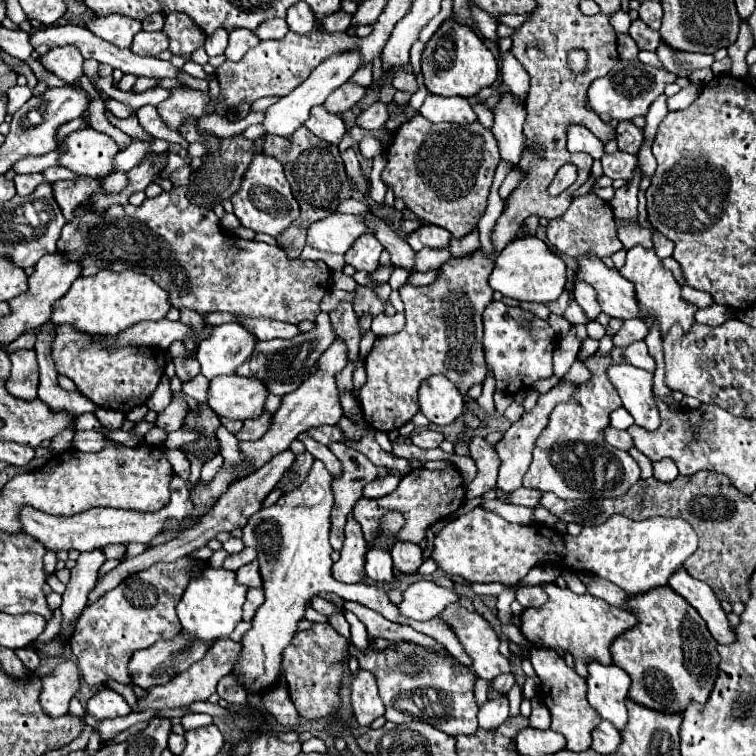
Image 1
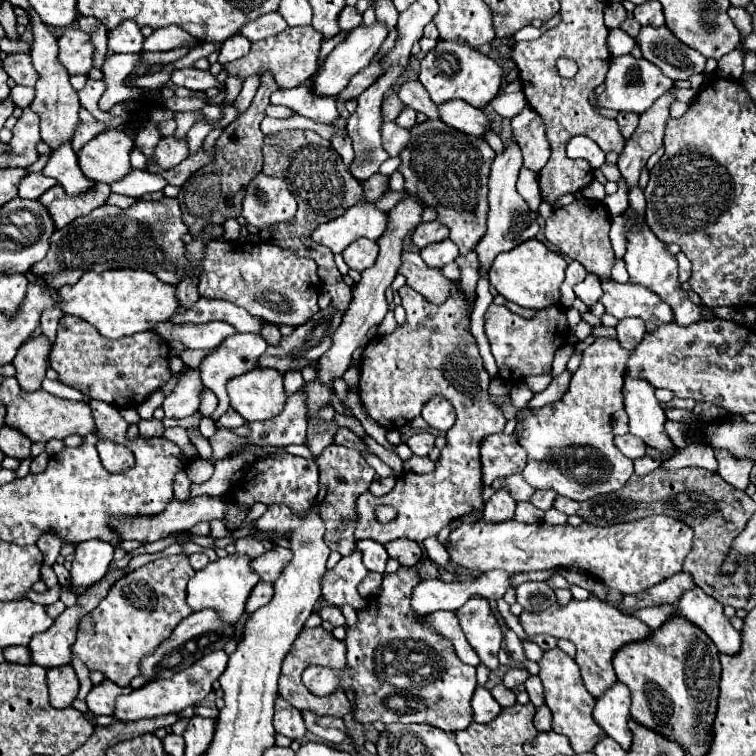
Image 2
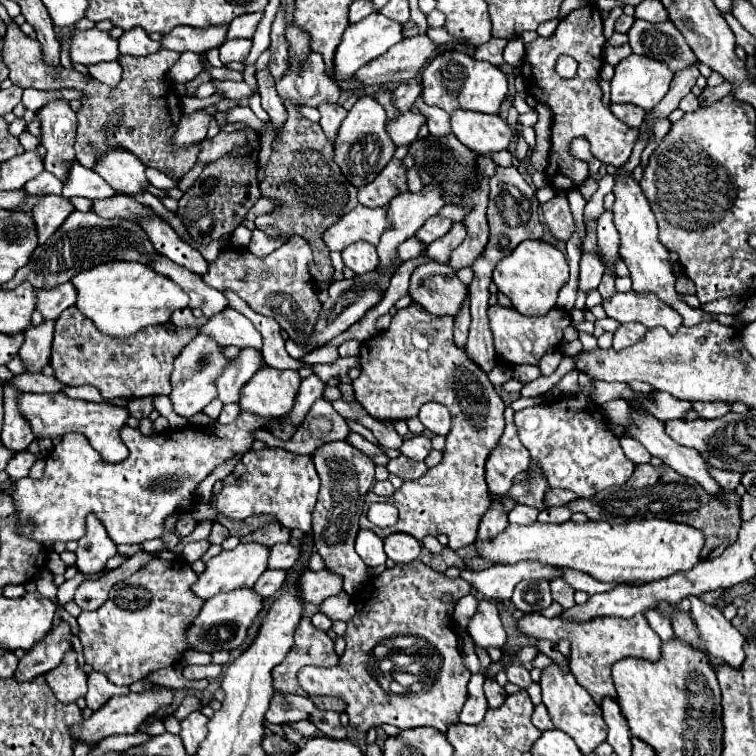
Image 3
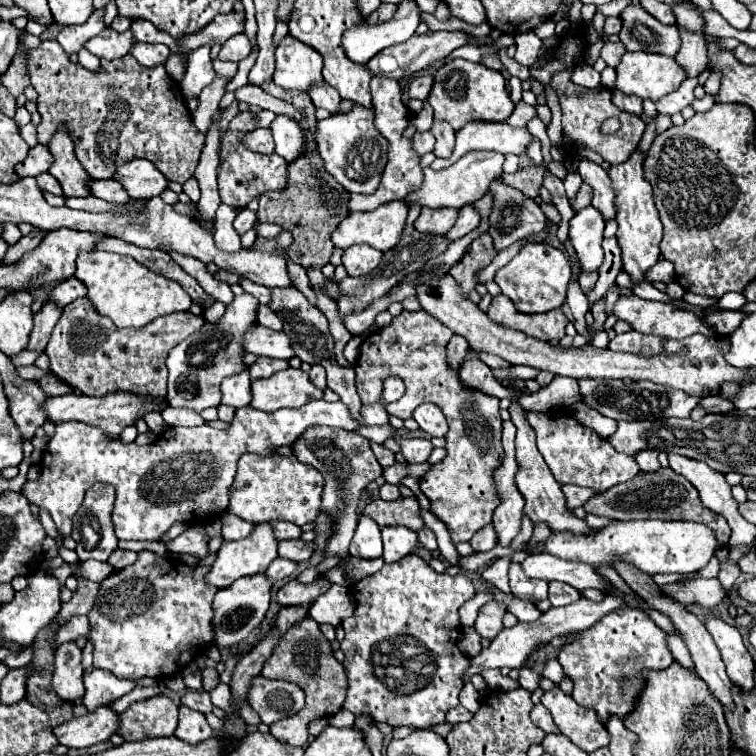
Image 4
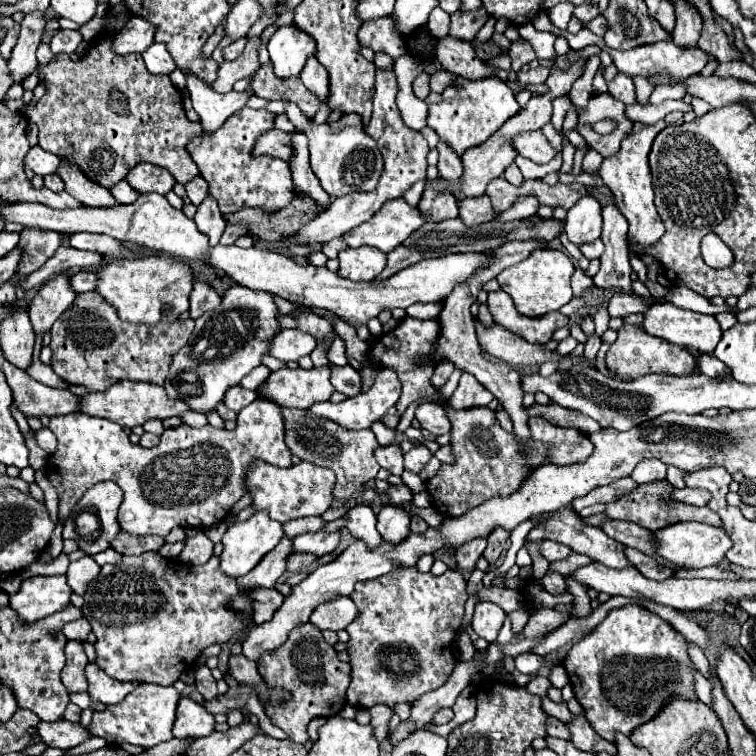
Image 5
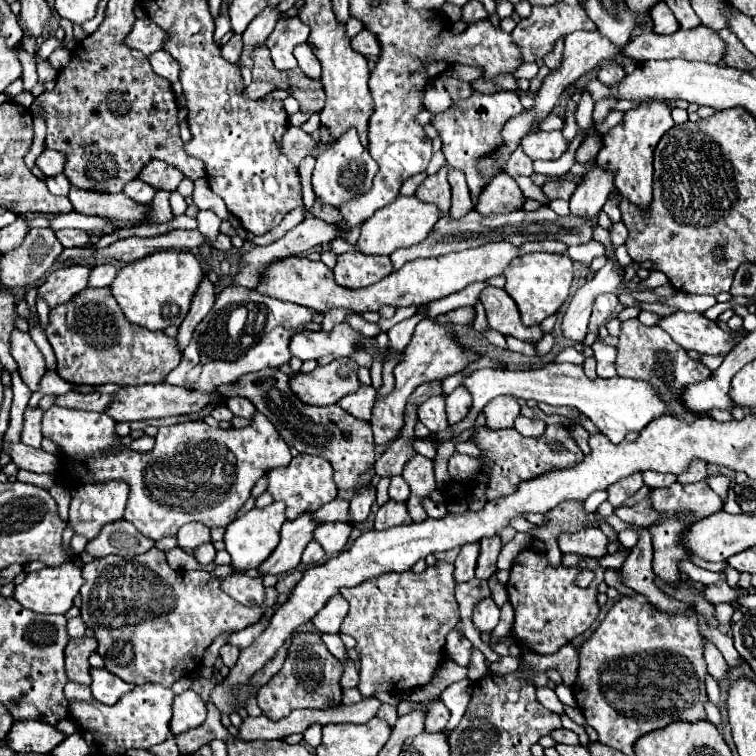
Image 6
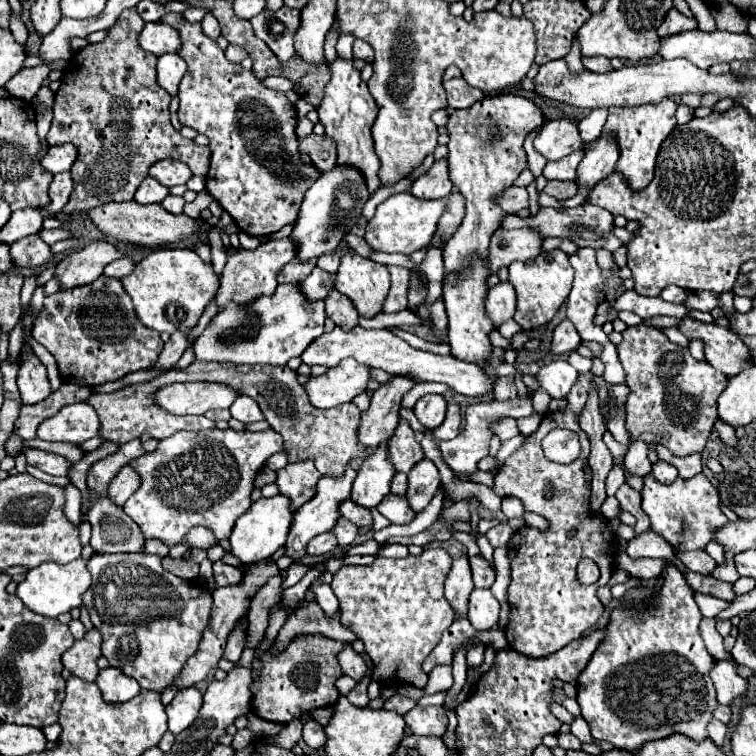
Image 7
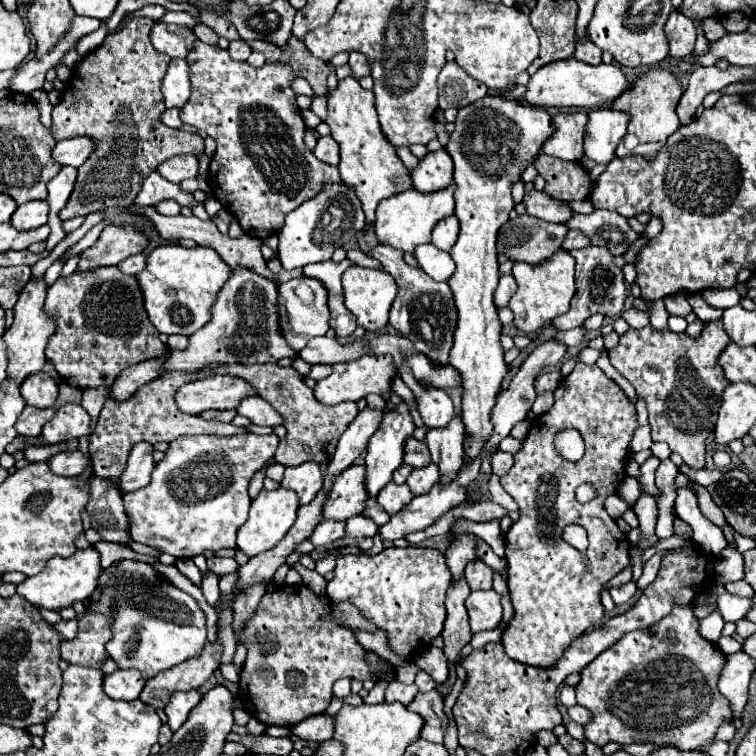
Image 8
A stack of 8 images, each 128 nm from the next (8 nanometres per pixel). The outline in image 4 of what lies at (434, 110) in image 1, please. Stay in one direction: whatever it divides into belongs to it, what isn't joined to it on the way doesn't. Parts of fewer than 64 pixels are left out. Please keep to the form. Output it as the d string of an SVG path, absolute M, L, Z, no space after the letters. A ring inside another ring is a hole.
M472 122L456 132L455 138L454 156L447 159L436 158L430 165L433 170L439 171L451 166L464 152L470 150L492 150L500 154L520 156L532 142L532 134L528 132L528 128L512 128L506 122Z

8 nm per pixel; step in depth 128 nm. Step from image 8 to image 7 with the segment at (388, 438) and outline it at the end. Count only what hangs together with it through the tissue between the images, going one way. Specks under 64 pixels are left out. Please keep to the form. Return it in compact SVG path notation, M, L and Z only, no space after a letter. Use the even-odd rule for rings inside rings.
M382 442L358 470L358 476L352 486L352 500L364 508L374 508L390 494L390 482L396 474L388 458L388 442Z

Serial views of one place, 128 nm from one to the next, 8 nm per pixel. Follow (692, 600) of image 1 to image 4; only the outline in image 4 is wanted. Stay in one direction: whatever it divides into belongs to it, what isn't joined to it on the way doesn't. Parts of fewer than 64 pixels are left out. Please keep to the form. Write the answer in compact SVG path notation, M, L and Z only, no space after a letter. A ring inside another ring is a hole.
M714 616L706 620L706 628L720 650L722 662L726 664L726 674L732 684L742 692L750 692L754 688L754 662L742 642L740 632Z

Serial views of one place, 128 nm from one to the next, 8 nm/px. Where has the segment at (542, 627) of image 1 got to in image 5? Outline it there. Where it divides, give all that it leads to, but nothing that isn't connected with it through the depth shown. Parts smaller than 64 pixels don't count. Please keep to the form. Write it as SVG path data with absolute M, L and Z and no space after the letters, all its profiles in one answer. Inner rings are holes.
M636 604L610 610L608 616L588 636L572 646L564 660L564 668L570 676L574 696L586 712L586 720L594 732L608 742L616 742L618 732L630 736L634 728L652 720L670 702L672 696L680 696L692 702L698 698L694 692L694 664L688 656L688 640L668 622L652 616L652 612Z

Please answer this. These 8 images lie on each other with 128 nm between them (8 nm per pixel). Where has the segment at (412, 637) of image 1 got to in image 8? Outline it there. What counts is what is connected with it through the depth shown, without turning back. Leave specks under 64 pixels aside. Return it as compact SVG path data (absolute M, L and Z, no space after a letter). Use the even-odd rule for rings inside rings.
M212 556L206 560L208 562L208 570L214 572L214 574L230 574L230 572L236 572L238 570L238 564L234 558L218 558L218 556Z

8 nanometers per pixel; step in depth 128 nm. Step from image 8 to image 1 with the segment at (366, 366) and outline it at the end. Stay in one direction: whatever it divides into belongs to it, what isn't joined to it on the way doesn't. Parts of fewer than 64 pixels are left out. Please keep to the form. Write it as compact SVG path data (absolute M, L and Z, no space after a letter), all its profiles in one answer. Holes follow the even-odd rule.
M218 376L210 382L208 406L218 414L232 420L260 418L268 388L258 378L244 376Z

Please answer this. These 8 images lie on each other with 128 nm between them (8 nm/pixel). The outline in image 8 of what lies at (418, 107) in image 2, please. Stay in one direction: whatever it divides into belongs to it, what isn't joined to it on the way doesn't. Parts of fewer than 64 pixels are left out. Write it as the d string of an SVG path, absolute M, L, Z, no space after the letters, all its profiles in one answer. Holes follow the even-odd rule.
M448 216L432 230L432 244L436 248L448 252L452 248L452 244L456 242L456 236L458 236L458 220L456 220L456 216Z

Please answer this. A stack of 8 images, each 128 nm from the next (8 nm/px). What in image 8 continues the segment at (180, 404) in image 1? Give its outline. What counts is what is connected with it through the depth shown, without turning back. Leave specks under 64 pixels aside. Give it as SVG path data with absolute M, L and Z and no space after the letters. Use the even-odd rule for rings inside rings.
M303 276L280 284L278 288L278 310L280 310L280 328L292 348L302 350L310 338L324 336L330 328L330 310L328 310L328 290L317 279Z

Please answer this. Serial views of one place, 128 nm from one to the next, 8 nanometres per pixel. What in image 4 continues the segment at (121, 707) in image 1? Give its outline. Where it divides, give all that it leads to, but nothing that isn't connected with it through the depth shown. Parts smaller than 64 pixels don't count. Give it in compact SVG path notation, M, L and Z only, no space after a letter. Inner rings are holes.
M94 668L90 672L84 672L84 686L86 686L86 694L84 694L82 702L88 708L88 712L94 712L98 706L110 704L110 702L122 698L124 694L128 694L136 686L136 682L120 680L106 670Z

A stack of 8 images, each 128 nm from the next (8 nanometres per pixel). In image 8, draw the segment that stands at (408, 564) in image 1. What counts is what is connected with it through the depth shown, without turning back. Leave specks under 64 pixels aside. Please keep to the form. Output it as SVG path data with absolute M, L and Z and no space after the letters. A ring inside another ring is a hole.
M388 482L376 496L378 504L388 512L388 514L396 514L400 512L410 500L414 498L414 494L410 492L408 484L394 484Z

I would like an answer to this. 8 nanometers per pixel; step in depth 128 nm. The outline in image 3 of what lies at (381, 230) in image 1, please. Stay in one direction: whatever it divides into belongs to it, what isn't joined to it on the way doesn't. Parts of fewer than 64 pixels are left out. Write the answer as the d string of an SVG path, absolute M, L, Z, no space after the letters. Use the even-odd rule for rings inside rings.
M430 262L418 266L410 278L410 296L432 316L454 316L466 300L466 284L462 284L448 264Z

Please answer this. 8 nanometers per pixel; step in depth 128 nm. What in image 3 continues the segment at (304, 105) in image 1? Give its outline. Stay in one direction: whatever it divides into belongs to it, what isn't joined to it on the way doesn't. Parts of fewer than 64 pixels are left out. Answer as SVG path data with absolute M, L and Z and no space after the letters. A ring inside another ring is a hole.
M378 12L372 14L372 16L368 16L368 18L364 18L364 20L360 20L360 22L356 22L356 24L350 24L350 26L346 28L346 32L344 32L344 38L342 38L338 50L336 50L336 58L334 58L334 64L336 64L336 66L334 66L334 72L336 72L336 76L338 76L340 80L346 80L346 78L354 76L358 68L362 68L362 66L368 64L370 60L378 58L378 56L384 54L390 46L394 46L394 44L398 44L398 42L402 42L402 40L404 40L402 24L396 22L396 20L390 20L390 18L382 16L382 14L378 14Z

